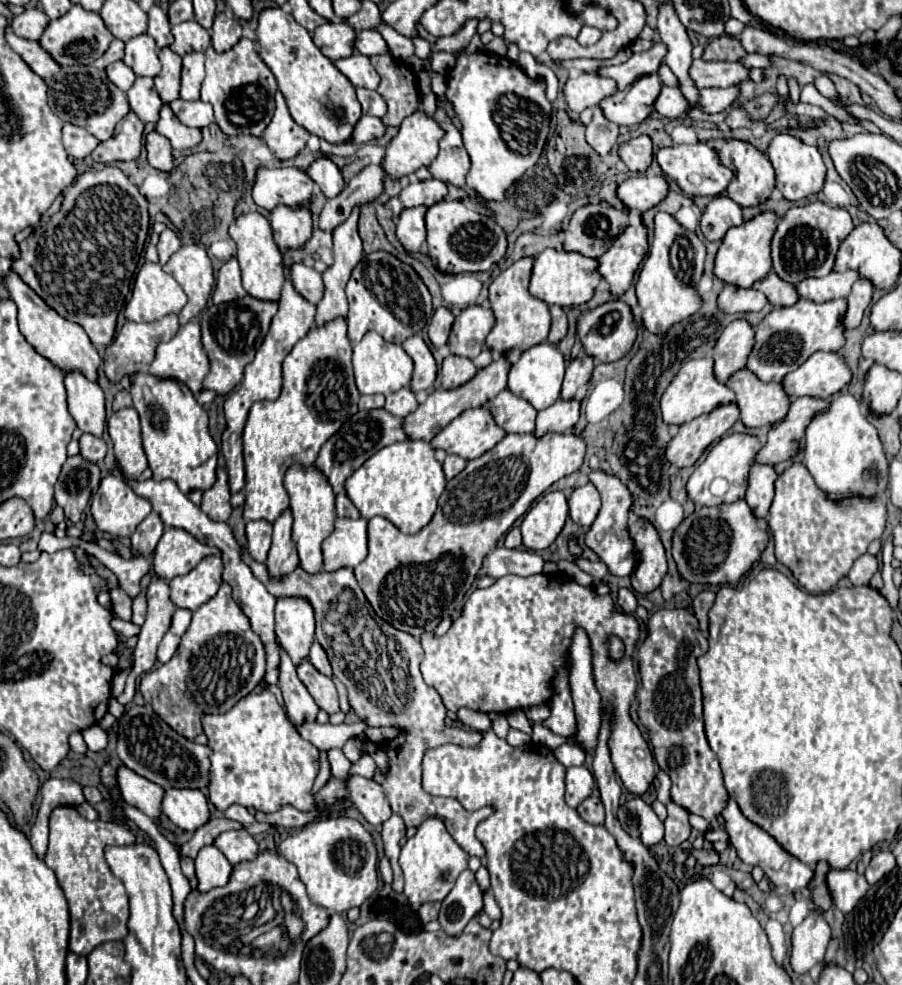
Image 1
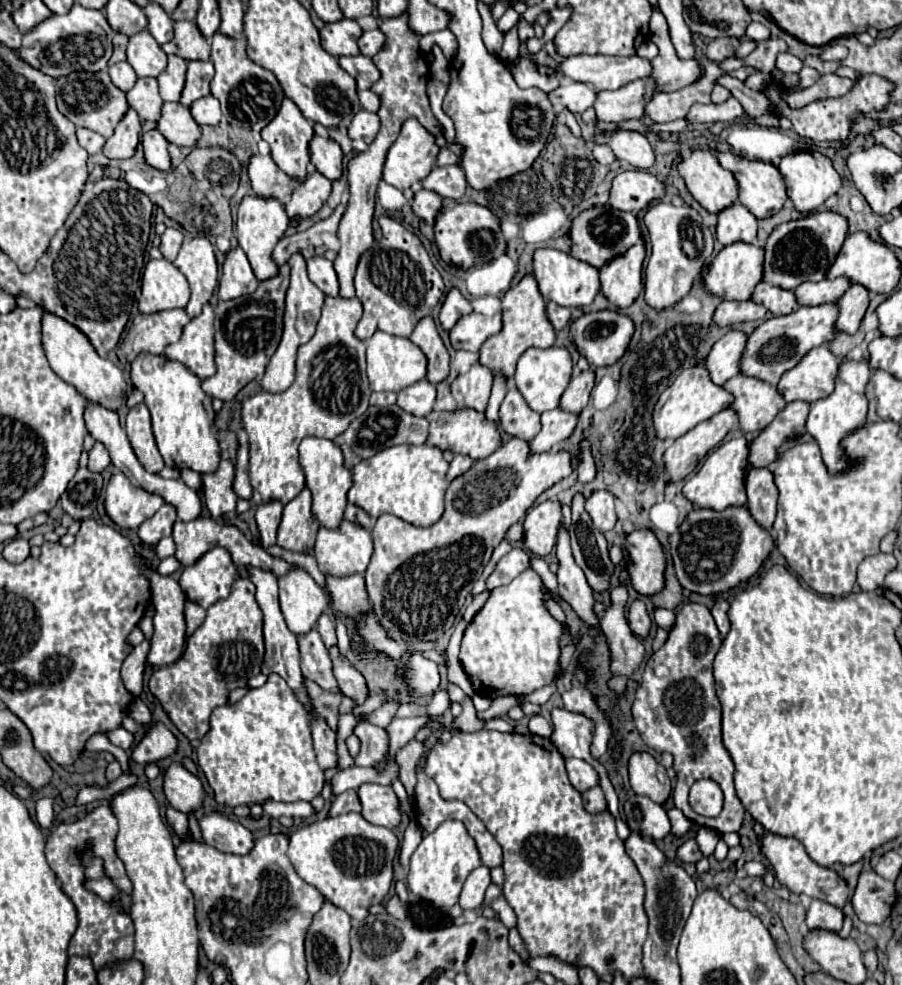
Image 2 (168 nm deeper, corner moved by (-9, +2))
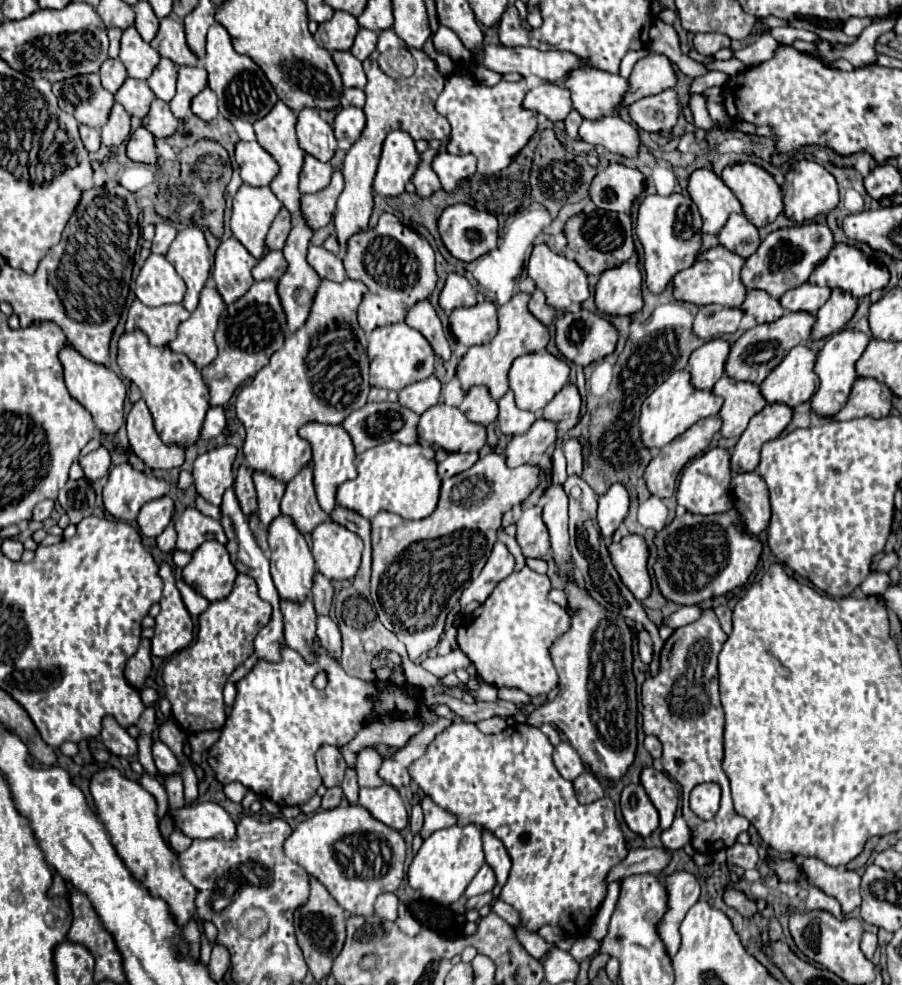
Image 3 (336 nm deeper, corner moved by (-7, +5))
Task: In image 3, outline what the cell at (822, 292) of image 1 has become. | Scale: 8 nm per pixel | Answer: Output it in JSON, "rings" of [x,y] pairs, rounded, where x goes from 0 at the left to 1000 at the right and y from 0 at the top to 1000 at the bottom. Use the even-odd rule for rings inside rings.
{"rings":[[[890,287],[881,293],[875,293],[866,304],[866,312],[870,316],[895,316],[895,318],[906,318],[908,312],[919,304],[921,293],[917,291],[908,291],[908,289],[899,289],[899,287]]]}

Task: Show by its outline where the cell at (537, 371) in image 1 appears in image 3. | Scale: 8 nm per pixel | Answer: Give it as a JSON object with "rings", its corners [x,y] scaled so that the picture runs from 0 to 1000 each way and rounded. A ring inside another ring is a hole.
{"rings":[[[598,356],[571,364],[564,377],[564,393],[571,399],[573,413],[584,415],[589,419],[600,419],[602,413],[615,403],[615,399],[620,399],[629,391],[629,387],[631,387],[631,371],[606,356]]]}

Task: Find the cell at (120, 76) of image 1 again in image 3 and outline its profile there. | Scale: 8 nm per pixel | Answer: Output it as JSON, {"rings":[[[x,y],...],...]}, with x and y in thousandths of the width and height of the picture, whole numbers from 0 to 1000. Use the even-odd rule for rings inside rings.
{"rings":[[[119,60],[110,70],[110,78],[112,78],[112,86],[119,92],[127,94],[141,80],[141,72],[139,72],[136,64],[132,64],[132,60]]]}

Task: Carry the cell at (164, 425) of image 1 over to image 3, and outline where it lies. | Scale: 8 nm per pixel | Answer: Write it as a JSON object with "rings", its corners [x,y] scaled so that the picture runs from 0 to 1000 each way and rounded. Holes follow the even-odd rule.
{"rings":[[[136,336],[130,348],[130,371],[139,385],[147,387],[170,421],[172,436],[181,450],[216,450],[223,440],[227,419],[232,415],[232,397],[223,383],[223,377],[210,362],[183,352],[170,352],[161,338]]]}

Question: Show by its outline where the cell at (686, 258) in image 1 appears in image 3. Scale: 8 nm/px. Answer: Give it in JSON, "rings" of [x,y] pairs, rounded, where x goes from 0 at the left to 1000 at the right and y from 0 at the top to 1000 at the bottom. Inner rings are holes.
{"rings":[[[744,196],[739,200],[715,198],[708,208],[704,235],[715,255],[715,287],[724,297],[733,297],[739,287],[744,287],[748,277],[766,271],[775,257],[779,241],[777,218],[773,214],[773,208],[755,196]]]}

